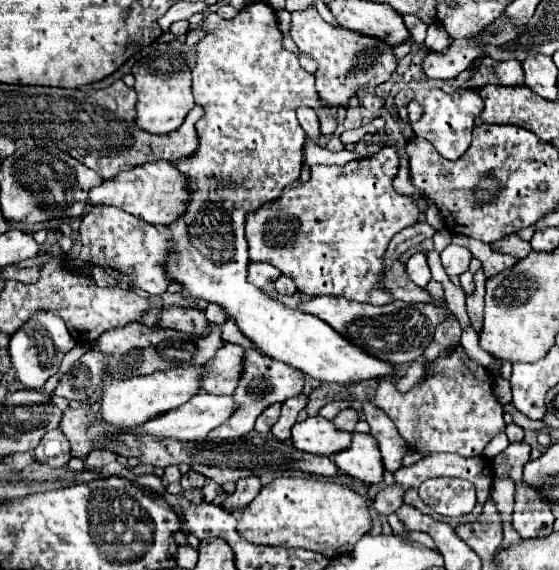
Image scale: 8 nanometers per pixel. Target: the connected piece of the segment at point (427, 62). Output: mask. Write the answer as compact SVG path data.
M459 38L453 40L451 46L443 52L429 52L423 58L421 68L427 78L449 80L455 78L459 72L467 70L477 58L485 58L485 54L481 54L481 50L473 46L473 42L465 42L465 38Z

